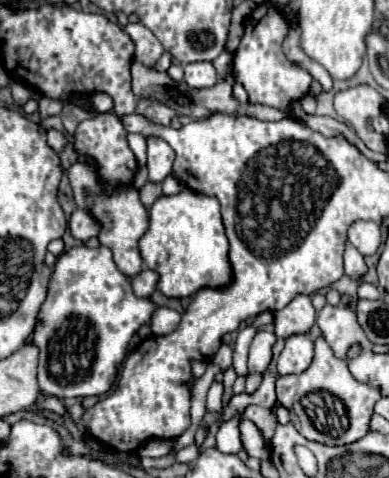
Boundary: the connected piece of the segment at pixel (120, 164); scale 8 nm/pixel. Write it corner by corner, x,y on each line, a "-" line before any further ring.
96,115
92,119
78,123
72,145
78,155
94,159
94,165
98,169
98,177
102,177
102,181
106,181
106,185
112,185
112,187
132,185
132,179
138,171
138,163
136,163
132,149
128,147
126,131
116,115

